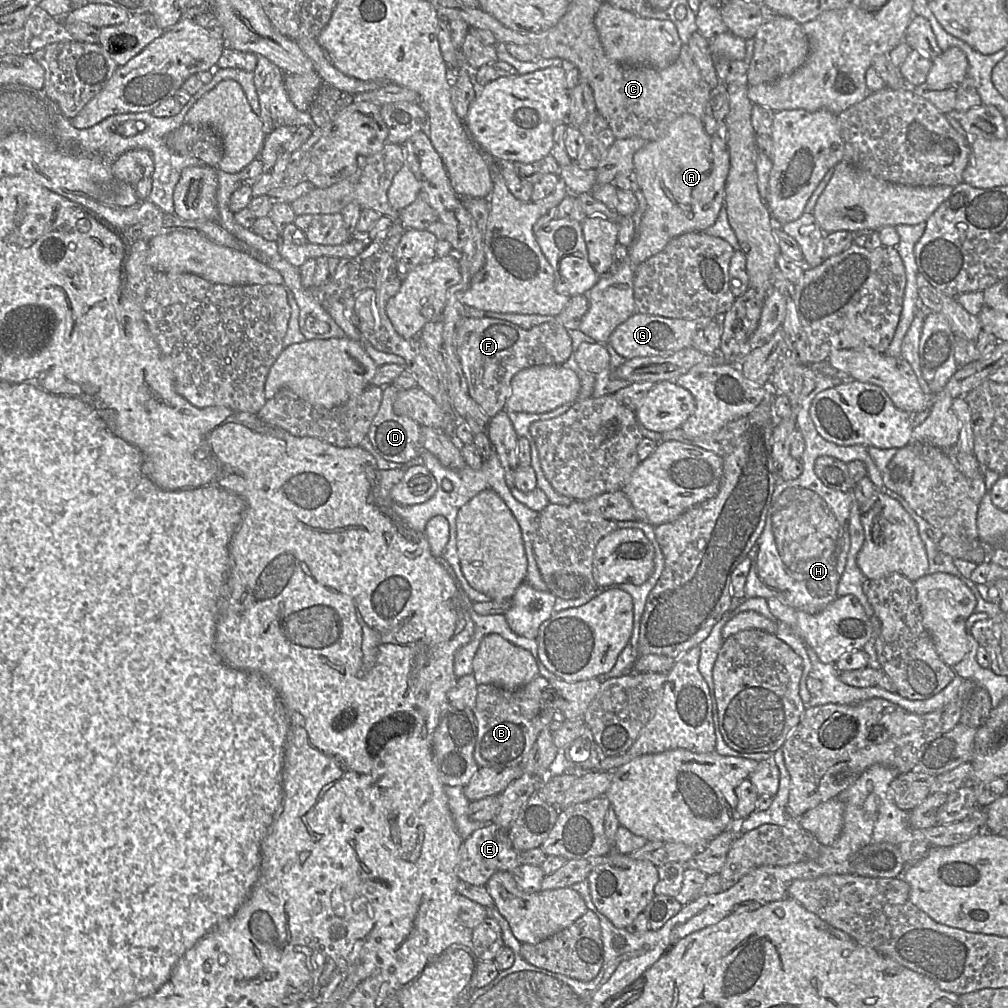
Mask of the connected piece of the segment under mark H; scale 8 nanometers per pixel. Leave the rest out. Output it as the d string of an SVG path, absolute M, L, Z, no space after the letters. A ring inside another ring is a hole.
M782 361L765 385L766 389L771 387L776 395L784 395L789 399L791 412L797 414L797 429L803 435L805 450L801 457L801 475L794 480L780 481L777 484L764 529L748 553L751 567L745 584L745 598L776 598L794 609L816 614L838 597L837 587L851 545L850 518L854 497L852 492L842 492L824 485L815 473L815 461L820 456L831 456L846 464L859 460L865 464L867 473L870 473L870 463L874 463L882 474L898 451L896 448L841 446L820 436L809 414L811 403L817 394L842 382L839 378L811 368L810 365ZM800 376L813 380L815 388L796 407L796 395L792 390L794 381Z

